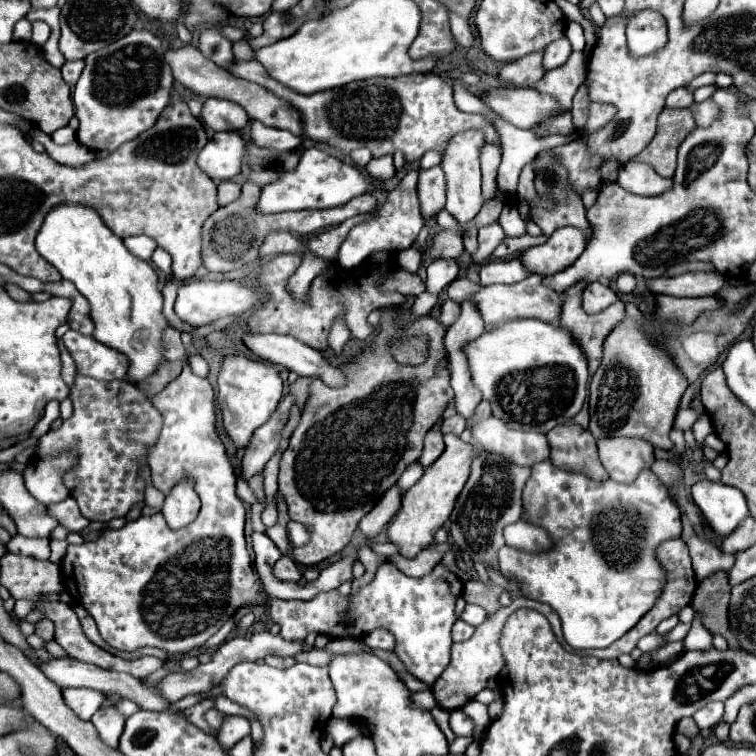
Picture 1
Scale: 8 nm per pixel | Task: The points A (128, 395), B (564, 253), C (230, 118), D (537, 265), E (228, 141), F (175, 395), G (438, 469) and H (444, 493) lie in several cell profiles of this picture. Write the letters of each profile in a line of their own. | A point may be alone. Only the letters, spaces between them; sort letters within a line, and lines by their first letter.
A
B D
C
E
F
G H

